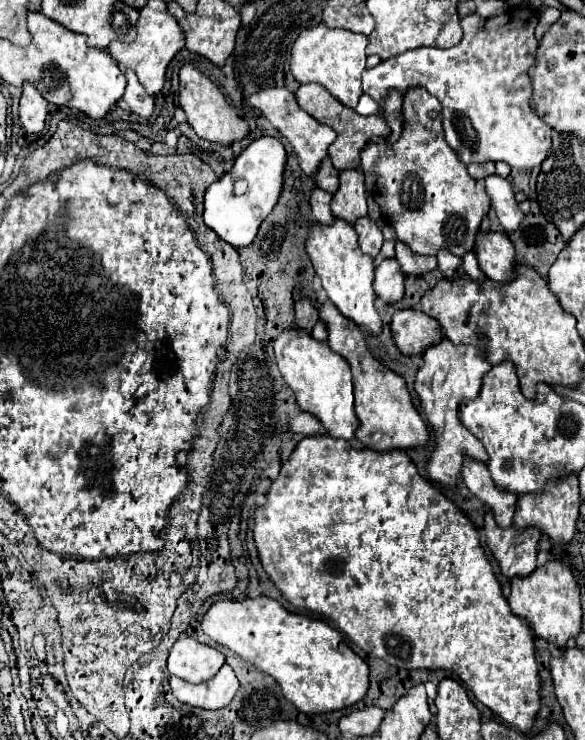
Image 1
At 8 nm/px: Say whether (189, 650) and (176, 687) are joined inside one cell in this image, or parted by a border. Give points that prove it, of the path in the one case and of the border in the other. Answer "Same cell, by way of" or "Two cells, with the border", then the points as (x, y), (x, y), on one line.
Two cells, with the border (170, 676), (179, 677), (179, 679), (184, 679), (189, 683), (204, 683), (213, 678), (226, 662)

